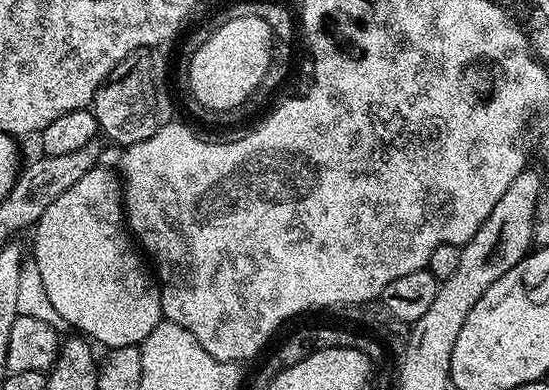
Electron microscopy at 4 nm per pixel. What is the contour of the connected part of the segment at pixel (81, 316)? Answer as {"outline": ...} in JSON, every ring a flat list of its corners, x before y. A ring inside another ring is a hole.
{"outline":[[96,167,81,175,81,179,77,179,77,183,73,183,73,187,65,191,65,195,57,195,57,199,53,199,49,207,45,207,45,215,41,215,41,219,33,227,34,233,33,260,41,275,45,295,49,295,49,303,53,303,53,311,57,311,62,324,72,325,75,328,72,330,78,331,96,346,116,349,142,345,149,331,153,331,153,327,164,320,156,278,149,272,127,228,123,186,120,174,114,168]]}

